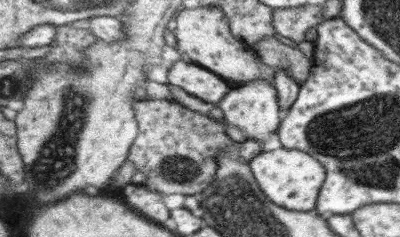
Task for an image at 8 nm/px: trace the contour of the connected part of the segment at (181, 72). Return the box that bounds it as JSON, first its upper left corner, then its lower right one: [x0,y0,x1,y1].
[166,57,229,104]

